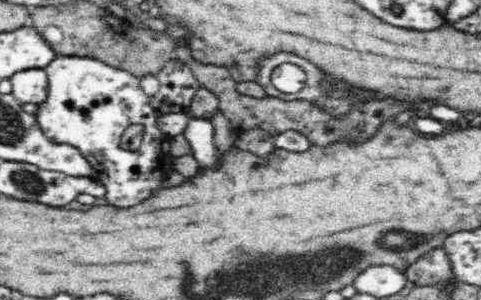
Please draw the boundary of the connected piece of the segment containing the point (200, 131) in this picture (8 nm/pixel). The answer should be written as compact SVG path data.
M191 118L185 132L192 154L200 166L212 166L216 160L217 147L213 140L215 130L209 119Z

